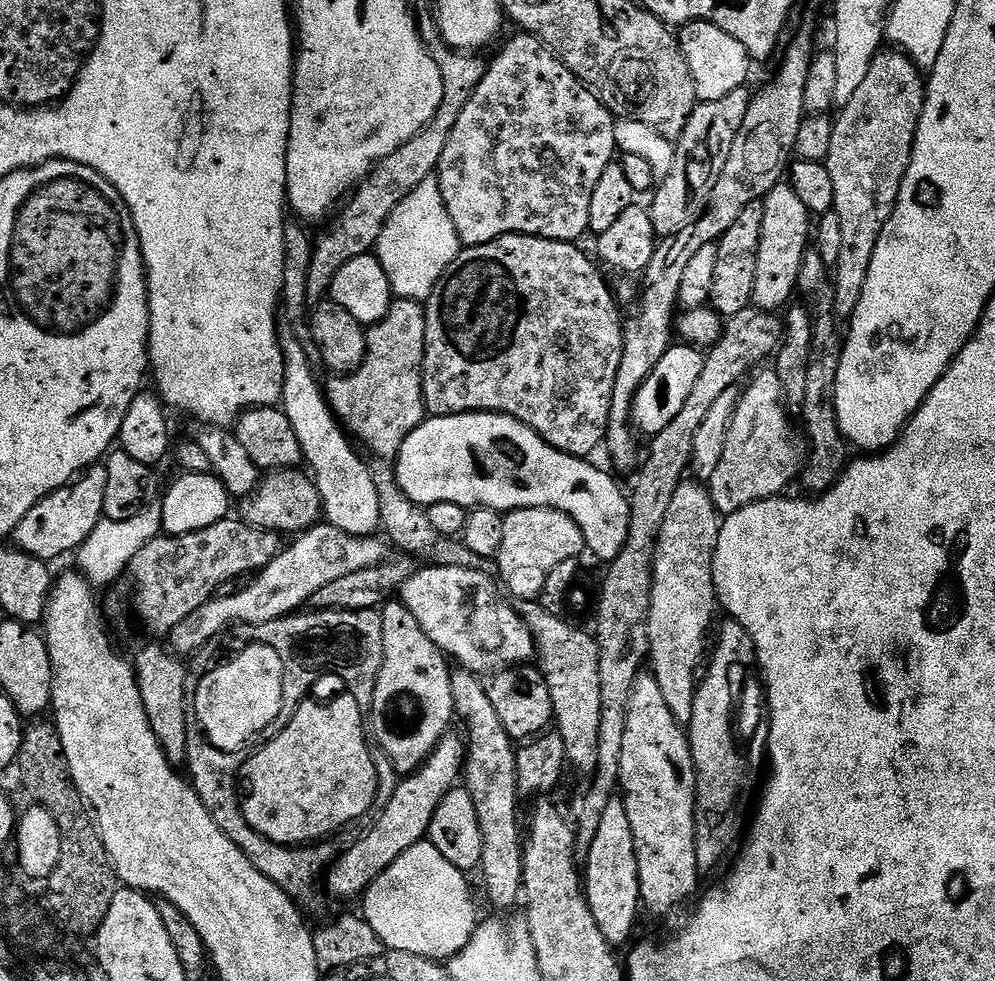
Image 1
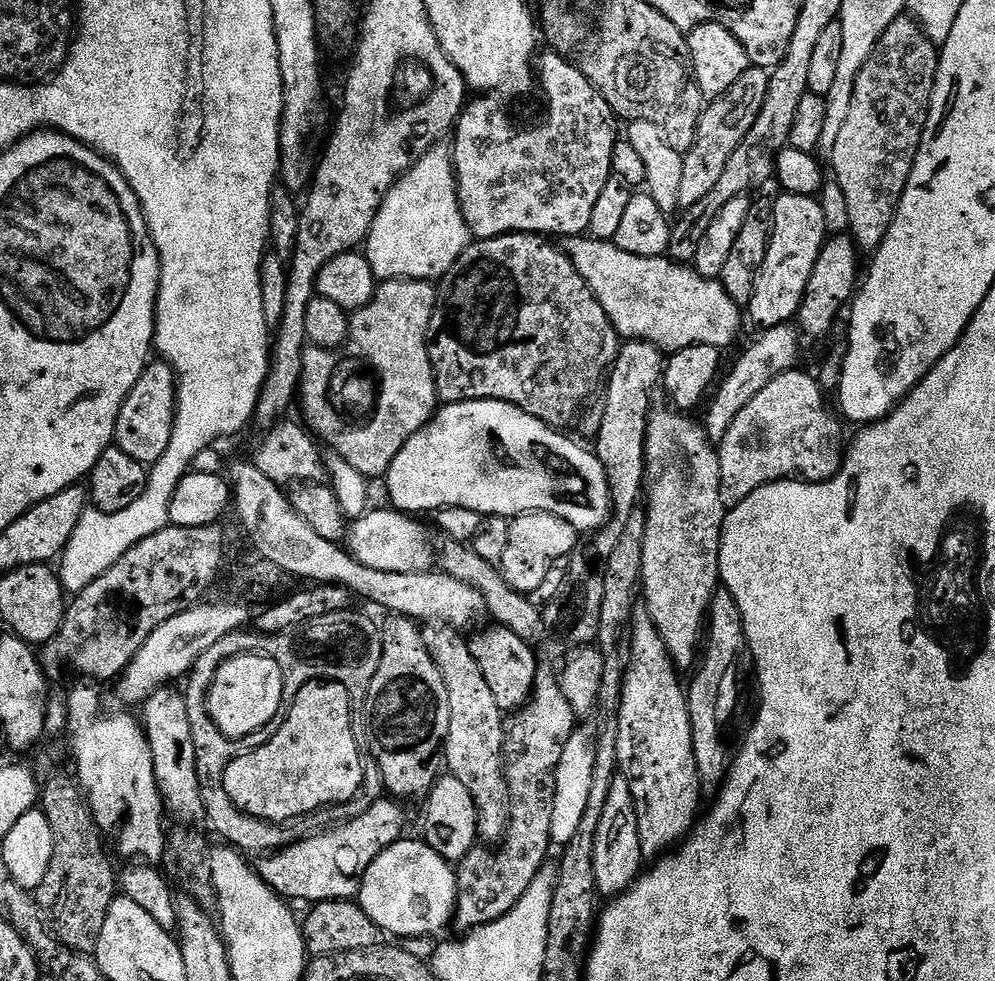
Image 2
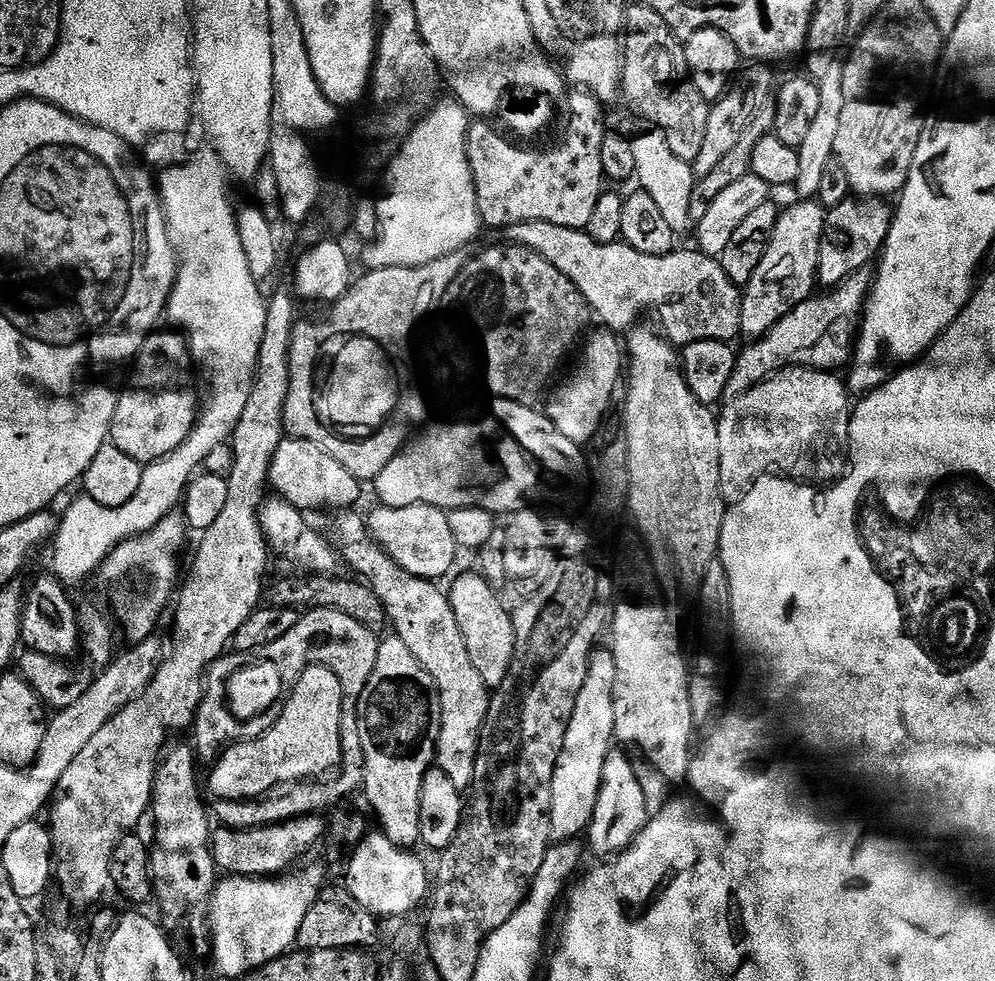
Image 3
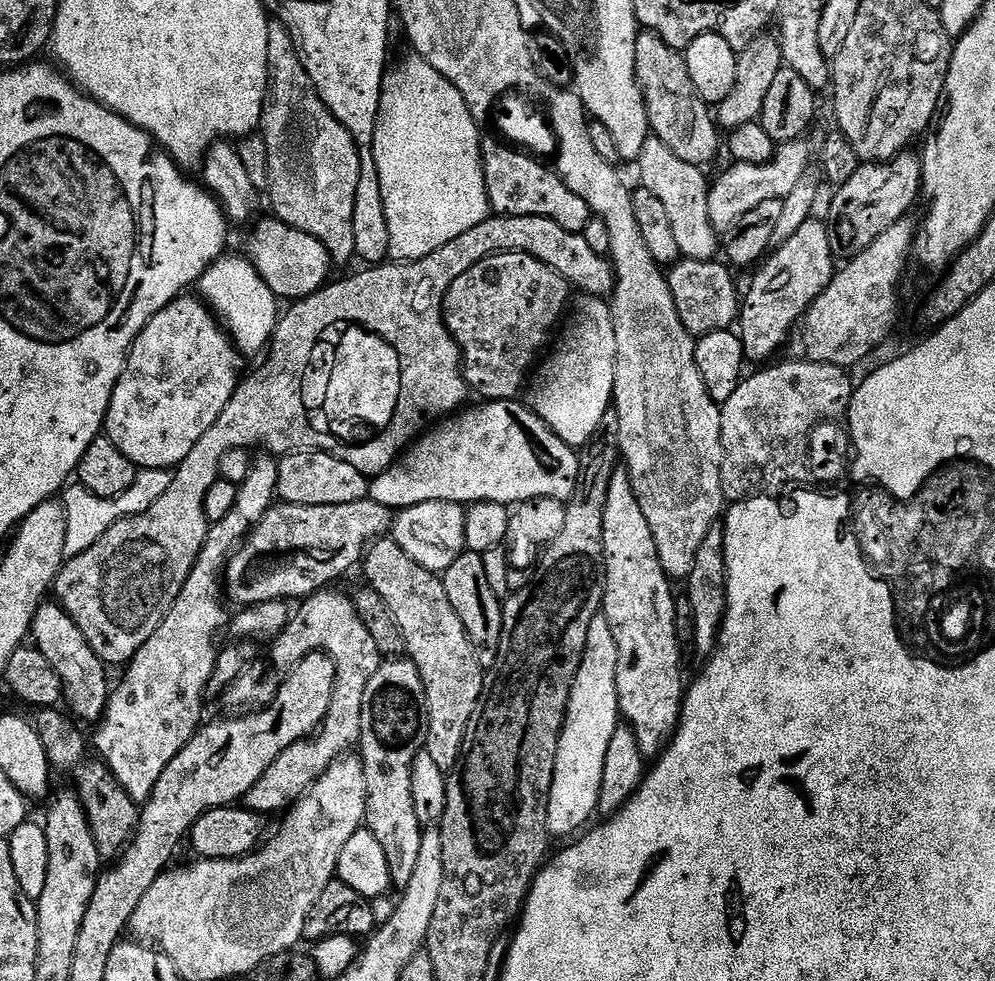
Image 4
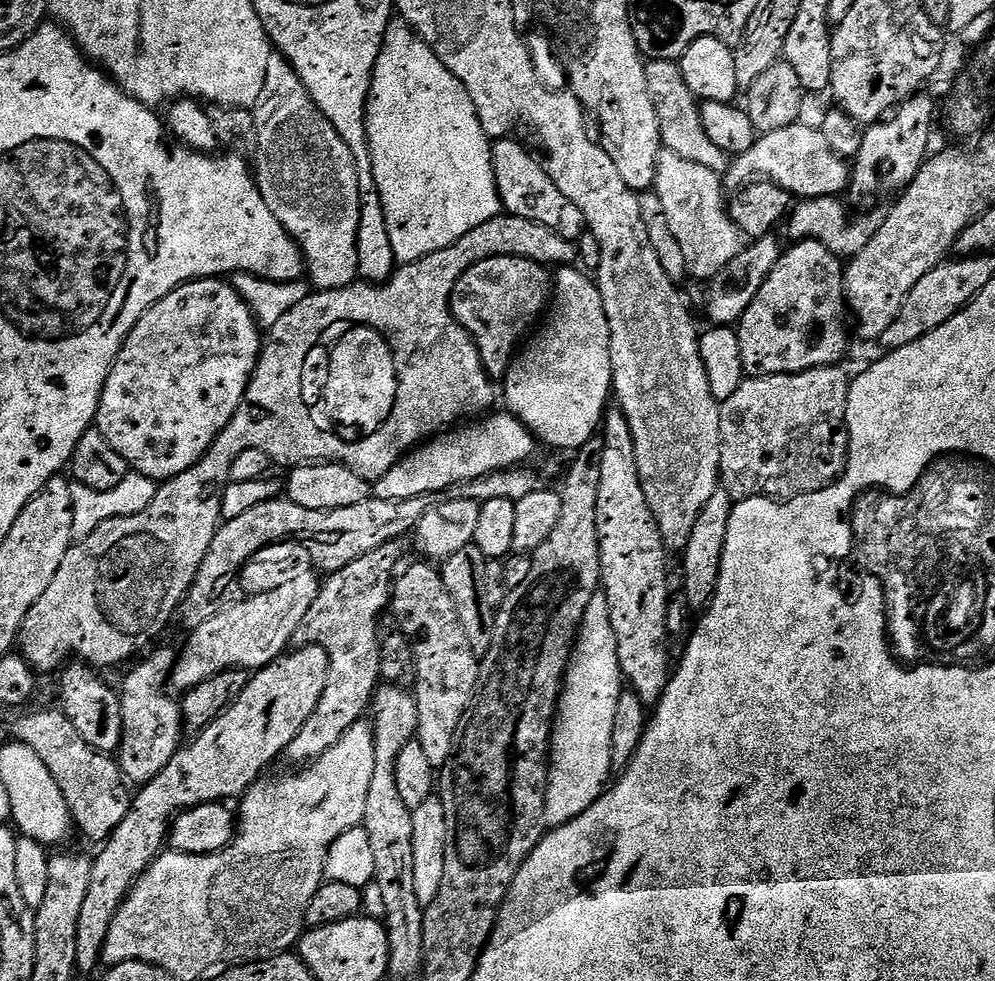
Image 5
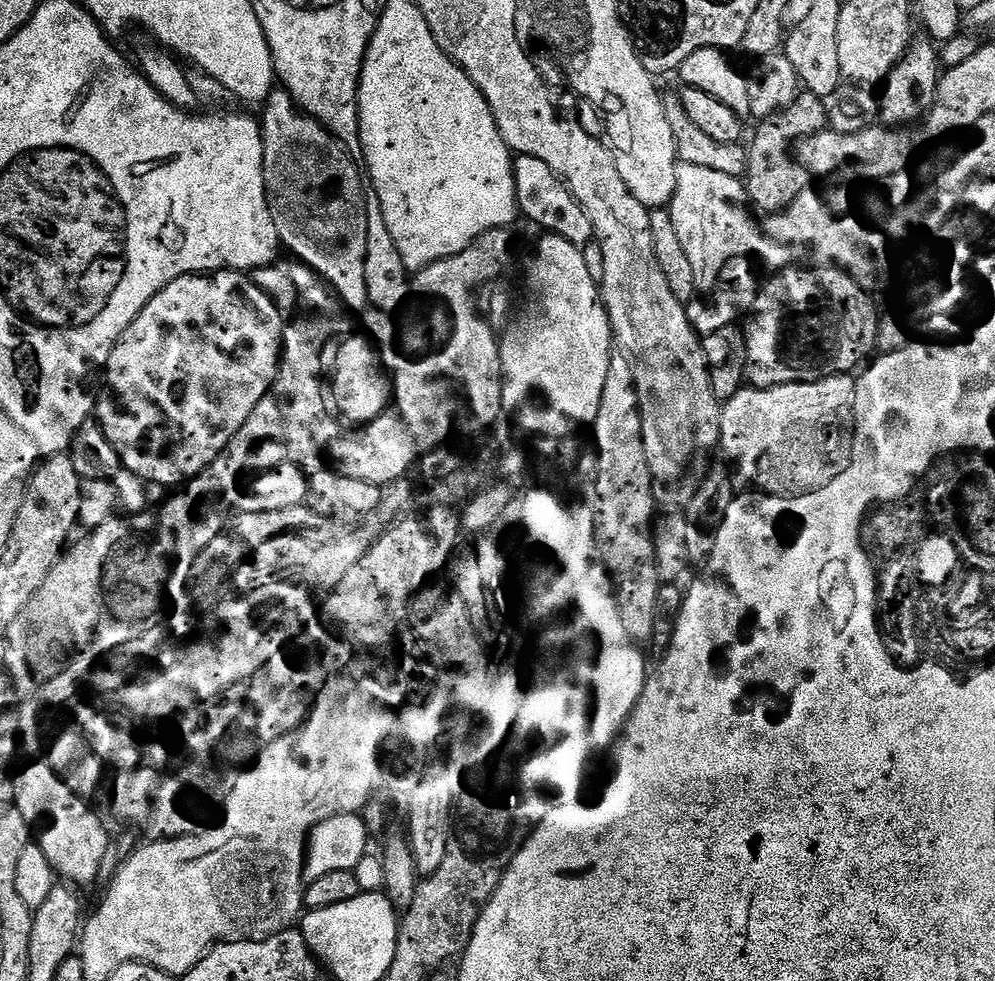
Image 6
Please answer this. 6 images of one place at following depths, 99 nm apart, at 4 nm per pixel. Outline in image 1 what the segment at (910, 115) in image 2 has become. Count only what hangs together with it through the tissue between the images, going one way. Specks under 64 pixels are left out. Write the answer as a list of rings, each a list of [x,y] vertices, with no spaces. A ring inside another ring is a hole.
[[[891,51],[876,53],[862,86],[858,86],[854,98],[839,109],[840,117],[837,115],[834,120],[834,138],[830,141],[830,154],[826,161],[830,179],[834,181],[832,207],[842,221],[842,247],[834,265],[833,283],[835,313],[840,318],[851,318],[858,306],[858,298],[862,298],[866,274],[870,274],[870,258],[874,258],[874,246],[878,246],[878,238],[894,214],[904,175],[912,161],[916,131],[924,113],[925,73],[904,52]]]

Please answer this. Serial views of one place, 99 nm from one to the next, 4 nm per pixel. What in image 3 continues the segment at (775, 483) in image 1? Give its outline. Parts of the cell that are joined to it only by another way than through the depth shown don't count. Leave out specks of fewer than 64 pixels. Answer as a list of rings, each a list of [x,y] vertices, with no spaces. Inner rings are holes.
[[[784,368],[774,373],[768,380],[763,380],[746,394],[733,396],[723,405],[724,413],[718,419],[718,454],[720,455],[720,493],[724,496],[725,505],[737,504],[753,488],[756,481],[764,476],[783,476],[789,480],[803,482],[809,486],[828,486],[845,475],[850,464],[850,389],[843,379],[839,380],[836,372],[820,372],[816,368]]]

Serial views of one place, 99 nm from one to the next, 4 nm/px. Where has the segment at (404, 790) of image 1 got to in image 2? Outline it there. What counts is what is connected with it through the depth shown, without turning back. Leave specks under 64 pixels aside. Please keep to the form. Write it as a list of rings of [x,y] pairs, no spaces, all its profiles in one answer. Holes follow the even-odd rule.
[[[381,798],[358,818],[297,840],[279,852],[261,855],[258,863],[260,876],[289,902],[308,900],[307,903],[313,905],[331,900],[356,900],[366,870],[370,870],[374,858],[405,835],[403,807],[405,805],[395,799]]]

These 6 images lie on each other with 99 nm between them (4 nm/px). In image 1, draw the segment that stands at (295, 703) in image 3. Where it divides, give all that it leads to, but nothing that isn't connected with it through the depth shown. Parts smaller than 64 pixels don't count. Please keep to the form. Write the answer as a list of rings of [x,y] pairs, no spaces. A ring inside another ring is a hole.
[[[350,694],[336,696],[329,704],[320,700],[305,699],[288,716],[288,725],[282,734],[268,741],[240,768],[238,787],[242,793],[244,817],[258,834],[270,838],[275,844],[312,846],[332,838],[339,828],[360,820],[376,804],[376,761],[368,749],[370,736],[366,731],[366,712],[360,701]]]

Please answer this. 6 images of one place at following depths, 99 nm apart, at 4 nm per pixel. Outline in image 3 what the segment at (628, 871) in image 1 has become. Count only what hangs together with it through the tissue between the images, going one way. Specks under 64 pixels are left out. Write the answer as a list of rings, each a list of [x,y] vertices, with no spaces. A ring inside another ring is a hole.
[[[614,746],[606,754],[606,762],[602,762],[598,802],[586,829],[586,844],[591,855],[593,852],[594,855],[600,856],[596,858],[611,858],[624,852],[641,829],[648,824],[649,819],[646,794],[642,794],[642,785],[638,783],[638,774],[634,774],[632,761],[629,760],[627,752]]]

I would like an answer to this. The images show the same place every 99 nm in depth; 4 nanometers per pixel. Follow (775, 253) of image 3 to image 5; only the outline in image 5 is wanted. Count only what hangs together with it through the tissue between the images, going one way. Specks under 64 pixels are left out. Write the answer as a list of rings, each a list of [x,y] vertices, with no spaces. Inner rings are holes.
[[[801,240],[791,245],[793,248],[785,247],[778,258],[778,266],[774,266],[774,270],[770,270],[770,278],[766,278],[766,282],[762,282],[762,290],[758,290],[754,302],[750,302],[750,310],[746,310],[746,314],[742,314],[738,325],[740,334],[740,345],[742,346],[742,362],[744,363],[745,373],[749,377],[754,376],[789,376],[790,374],[798,374],[806,370],[814,370],[815,368],[830,368],[841,363],[840,359],[848,352],[848,324],[850,328],[850,309],[844,294],[844,269],[841,257],[835,256],[830,249],[822,246],[822,242],[817,240]]]

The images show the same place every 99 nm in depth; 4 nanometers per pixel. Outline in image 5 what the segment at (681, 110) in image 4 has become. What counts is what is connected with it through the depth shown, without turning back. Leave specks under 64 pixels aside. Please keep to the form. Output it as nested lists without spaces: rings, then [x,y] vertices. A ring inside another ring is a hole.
[[[648,60],[644,69],[646,86],[650,90],[650,98],[654,98],[654,110],[658,114],[661,145],[667,151],[678,154],[678,158],[686,158],[686,162],[706,166],[706,170],[727,173],[730,158],[726,150],[718,147],[710,139],[710,134],[706,134],[706,126],[702,126],[700,104],[690,86],[686,86],[679,63],[675,60]]]

